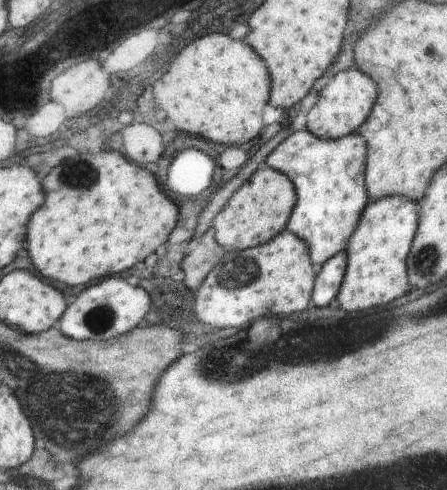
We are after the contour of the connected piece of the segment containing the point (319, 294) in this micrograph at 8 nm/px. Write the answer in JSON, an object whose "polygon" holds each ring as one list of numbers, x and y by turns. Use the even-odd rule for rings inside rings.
{"polygon":[[342,251,329,258,316,271,311,299,316,306,328,306,339,293,347,267,347,252]]}

